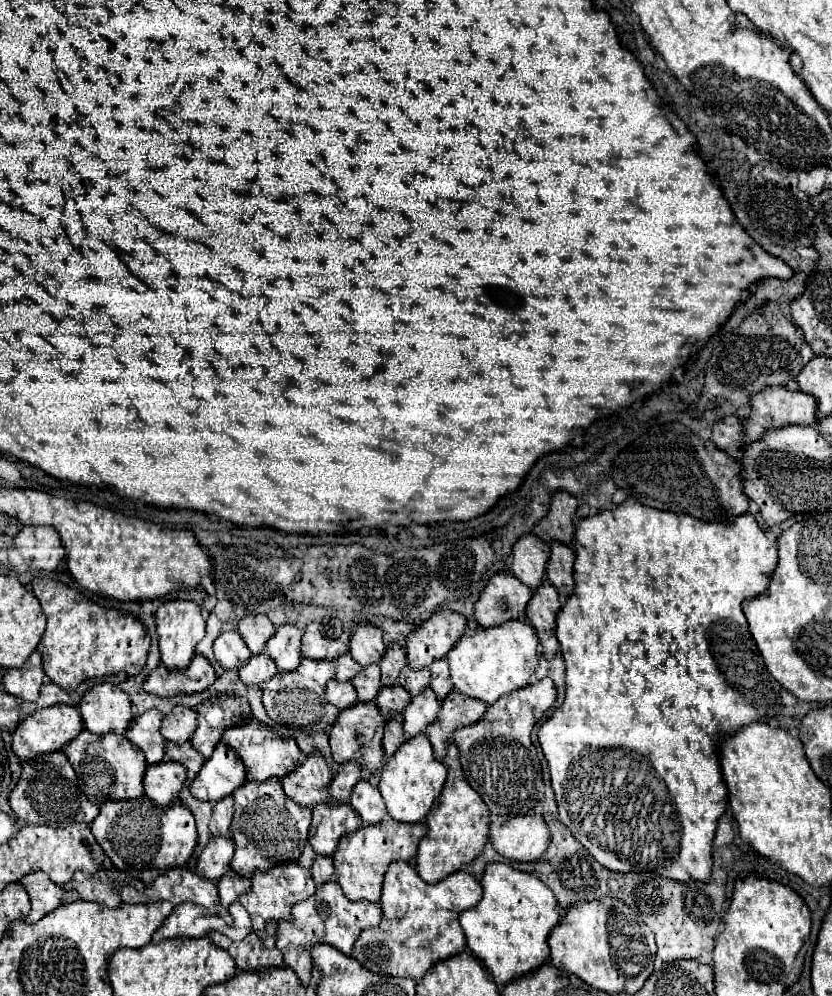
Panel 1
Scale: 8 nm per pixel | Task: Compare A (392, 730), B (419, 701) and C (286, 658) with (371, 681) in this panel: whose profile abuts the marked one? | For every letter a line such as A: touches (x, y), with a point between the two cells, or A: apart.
A: apart
B: apart
C: apart

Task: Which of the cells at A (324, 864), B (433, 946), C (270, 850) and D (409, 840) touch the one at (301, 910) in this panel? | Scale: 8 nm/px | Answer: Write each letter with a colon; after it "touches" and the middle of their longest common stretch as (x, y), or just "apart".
A: touches (325, 882)
B: touches (368, 928)
C: apart
D: touches (349, 898)

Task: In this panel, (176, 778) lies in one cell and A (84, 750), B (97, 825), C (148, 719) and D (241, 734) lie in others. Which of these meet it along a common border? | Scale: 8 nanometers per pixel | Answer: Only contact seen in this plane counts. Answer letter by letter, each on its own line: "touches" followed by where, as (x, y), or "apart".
A: touches (142, 779)
B: touches (159, 803)
C: touches (156, 762)
D: apart

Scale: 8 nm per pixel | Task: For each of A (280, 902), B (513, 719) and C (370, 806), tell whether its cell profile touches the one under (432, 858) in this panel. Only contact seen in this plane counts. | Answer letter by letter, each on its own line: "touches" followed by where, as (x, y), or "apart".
A: apart
B: touches (467, 779)
C: apart

